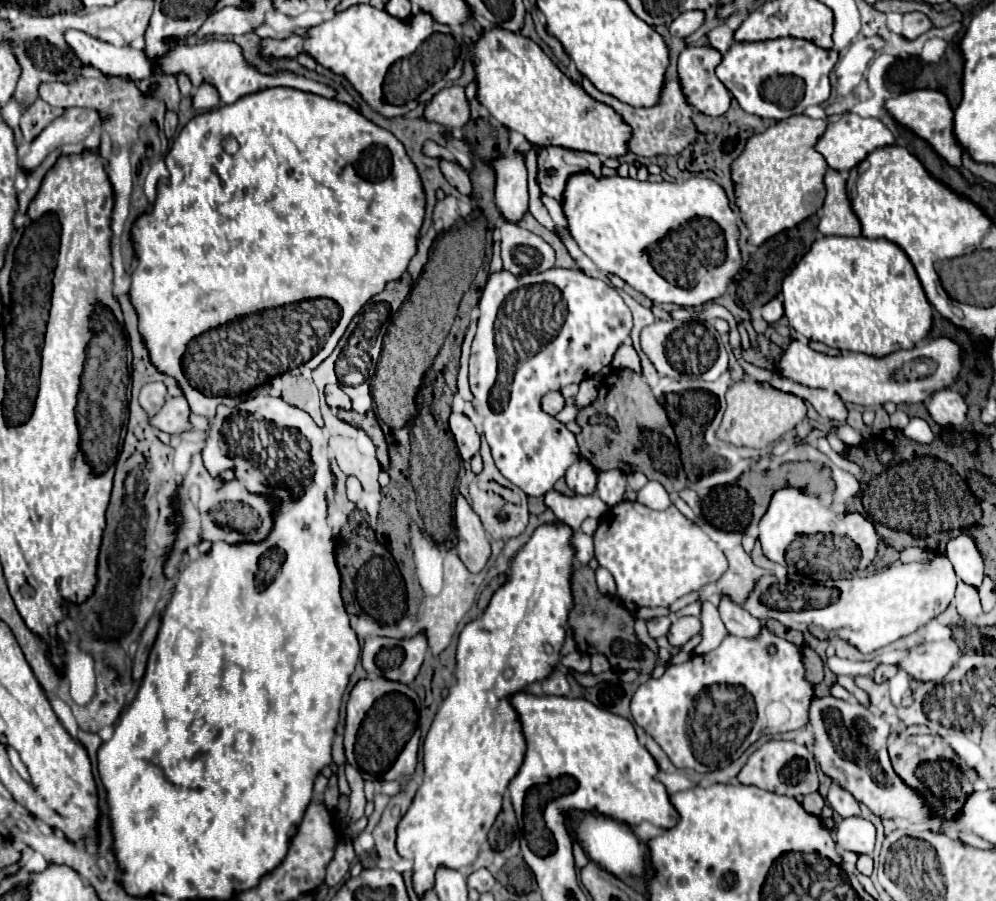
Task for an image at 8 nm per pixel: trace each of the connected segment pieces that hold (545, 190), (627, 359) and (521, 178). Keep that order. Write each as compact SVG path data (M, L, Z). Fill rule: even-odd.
M548 146L538 152L538 176L536 182L544 196L554 198L558 204L564 202L566 182L574 174L590 172L602 178L602 162L596 154L574 152L566 148Z
M630 338L624 342L624 346L620 346L620 350L616 352L616 358L614 358L612 364L614 364L614 368L630 368L634 372L642 372L640 356L632 348L632 340Z
M510 152L488 160L488 166L496 174L496 206L510 222L518 222L528 208L528 170L524 156Z

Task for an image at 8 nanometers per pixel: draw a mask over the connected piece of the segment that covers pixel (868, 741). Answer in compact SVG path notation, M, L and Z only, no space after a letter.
M826 696L812 700L810 722L816 734L812 754L816 758L818 768L826 772L832 780L836 780L840 786L844 786L848 792L852 792L858 802L864 802L874 814L882 818L900 816L914 824L942 824L940 818L930 816L930 810L926 808L924 800L914 790L904 786L900 778L896 778L886 752L890 724L882 716L874 716L866 706L858 702L846 702L834 696Z

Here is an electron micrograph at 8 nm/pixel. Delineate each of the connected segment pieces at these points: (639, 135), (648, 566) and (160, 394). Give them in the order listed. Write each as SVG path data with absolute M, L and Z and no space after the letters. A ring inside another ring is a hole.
M588 78L582 80L582 88L592 98L596 98L596 100L612 106L632 126L634 136L630 140L630 150L636 156L644 156L644 158L674 156L674 154L680 154L686 146L690 146L692 138L696 136L696 128L694 128L694 122L692 122L692 106L686 102L686 98L682 94L682 86L680 86L678 80L666 80L666 84L664 84L664 96L662 96L660 104L656 104L652 108L634 108L634 106L628 106L628 104L620 102L614 96L602 94L602 92L596 90L596 86Z
M630 500L612 506L600 518L594 546L598 564L616 580L618 596L644 608L670 606L684 594L716 582L728 568L720 546L674 504L662 512Z
M148 382L140 390L140 406L148 412L148 416L154 416L166 398L166 386L164 382Z

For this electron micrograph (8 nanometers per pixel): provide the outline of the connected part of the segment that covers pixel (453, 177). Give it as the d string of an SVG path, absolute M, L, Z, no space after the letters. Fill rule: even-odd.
M442 160L440 162L440 168L442 168L442 174L446 176L446 180L464 196L472 196L472 182L470 182L470 176L458 166L458 164L452 164L452 162L446 162Z

